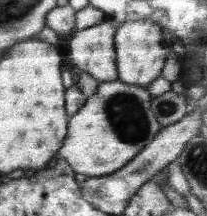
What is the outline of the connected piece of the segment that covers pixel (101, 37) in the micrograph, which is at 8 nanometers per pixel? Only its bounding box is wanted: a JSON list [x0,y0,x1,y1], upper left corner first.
[70,20,119,82]

